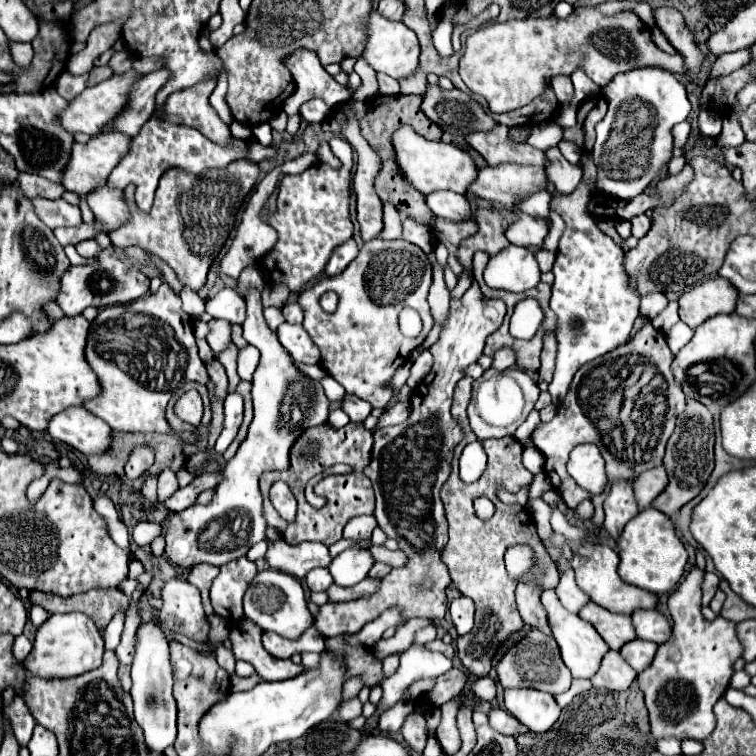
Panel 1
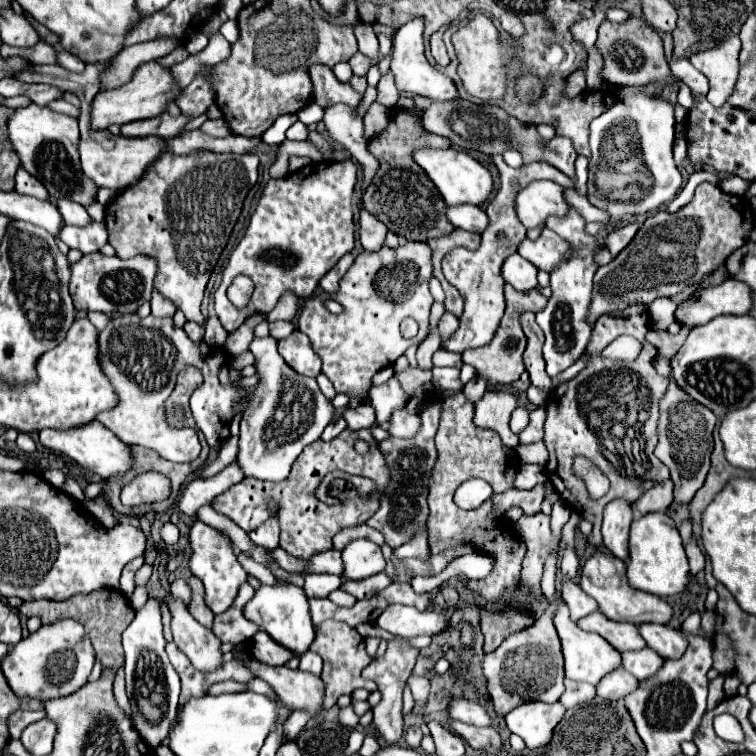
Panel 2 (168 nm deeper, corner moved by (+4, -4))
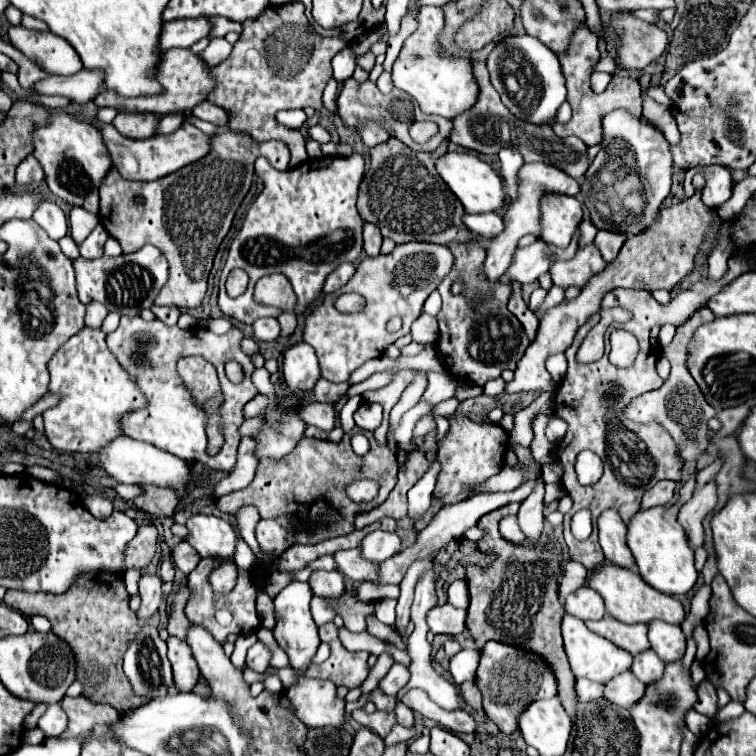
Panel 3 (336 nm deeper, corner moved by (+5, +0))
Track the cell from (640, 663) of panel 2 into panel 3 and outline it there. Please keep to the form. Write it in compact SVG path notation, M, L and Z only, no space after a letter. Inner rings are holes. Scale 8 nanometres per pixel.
M647 649L639 655L633 657L633 665L631 665L631 673L643 681L643 683L655 683L663 677L663 669L665 669L665 663L655 655L655 651Z

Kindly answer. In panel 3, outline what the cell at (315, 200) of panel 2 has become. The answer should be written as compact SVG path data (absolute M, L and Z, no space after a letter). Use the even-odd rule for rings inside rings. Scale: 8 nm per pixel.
M353 153L349 157L319 157L319 159L313 159L313 161L307 159L297 169L287 169L287 171L273 169L265 157L259 157L255 161L255 173L263 181L263 191L253 201L251 209L247 211L247 217L243 221L241 231L237 233L237 237L231 243L229 255L227 255L227 261L225 261L221 279L219 279L219 309L227 317L237 319L241 323L253 323L259 317L277 318L281 314L280 309L259 305L259 303L253 301L253 285L257 283L257 279L271 275L271 273L283 273L291 281L293 291L297 295L295 311L301 315L301 313L307 311L307 307L321 293L327 275L335 267L339 267L341 263L353 263L361 255L361 251L363 251L363 239L361 239L363 219L357 213L355 201L357 201L359 183L363 179L363 171L365 171L365 161L359 153ZM299 249L305 249L309 253L309 259L301 257ZM235 267L243 269L249 275L249 287L243 295L231 299L225 293L225 279L227 279L229 271L235 269Z

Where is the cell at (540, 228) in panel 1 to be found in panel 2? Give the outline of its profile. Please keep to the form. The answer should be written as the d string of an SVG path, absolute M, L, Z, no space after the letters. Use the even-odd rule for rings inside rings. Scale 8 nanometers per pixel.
M544 229L536 241L526 237L518 245L518 253L544 271L552 271L552 267L564 259L564 251L568 251L568 243L564 243L564 239L548 229Z

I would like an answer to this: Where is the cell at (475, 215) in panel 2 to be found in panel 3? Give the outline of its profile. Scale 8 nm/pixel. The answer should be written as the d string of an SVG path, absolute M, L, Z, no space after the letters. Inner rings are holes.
M467 213L463 217L465 225L479 237L483 239L493 239L495 235L503 233L505 225L503 225L503 219L499 213L487 213L487 215L471 215Z

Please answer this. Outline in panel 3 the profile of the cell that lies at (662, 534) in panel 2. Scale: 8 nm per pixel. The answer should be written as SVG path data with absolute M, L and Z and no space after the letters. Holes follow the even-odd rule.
M655 507L639 511L627 531L627 545L635 557L639 573L645 583L665 595L681 595L691 591L699 573L695 569L693 549L687 543L687 533L677 521L677 513L671 507Z

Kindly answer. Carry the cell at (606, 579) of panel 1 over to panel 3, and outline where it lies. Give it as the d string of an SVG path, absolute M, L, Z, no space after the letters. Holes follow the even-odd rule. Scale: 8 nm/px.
M605 561L589 575L589 587L595 589L605 599L607 613L623 623L629 623L629 625L631 623L651 623L655 619L661 619L661 621L667 621L673 625L681 625L685 621L685 609L675 597L669 597L669 595L659 593L657 589L649 587L641 579L641 575L631 569L621 569L617 565L611 565Z

